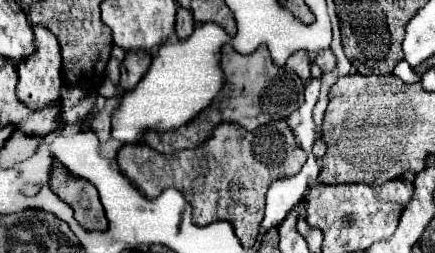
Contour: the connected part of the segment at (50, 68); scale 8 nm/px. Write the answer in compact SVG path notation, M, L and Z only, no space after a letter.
M42 25L34 27L34 35L36 35L36 47L38 51L34 51L34 55L30 59L24 59L18 63L18 97L22 99L22 103L26 103L26 107L48 107L50 103L58 103L58 95L62 89L62 75L60 75L60 67L62 67L62 57L60 57L60 47L58 47L58 39Z

